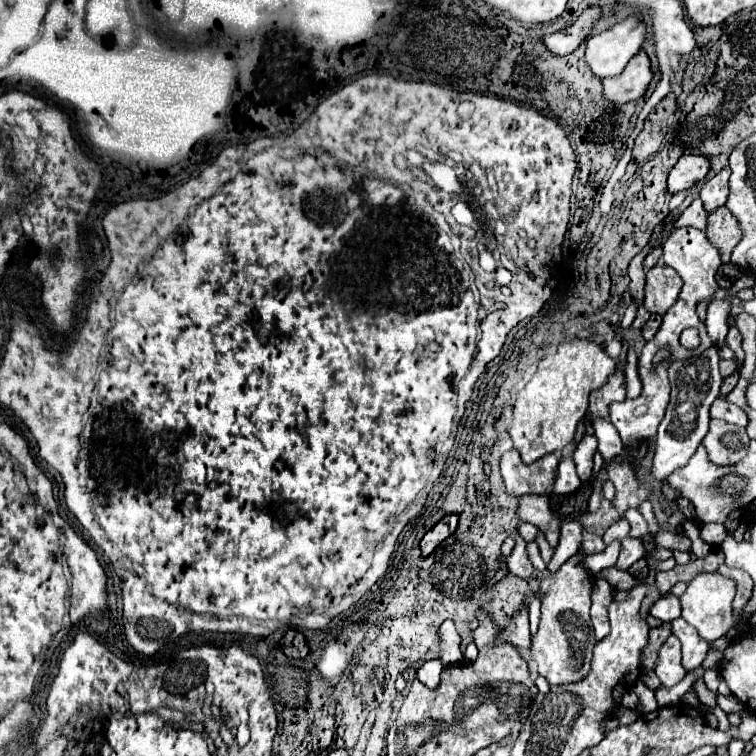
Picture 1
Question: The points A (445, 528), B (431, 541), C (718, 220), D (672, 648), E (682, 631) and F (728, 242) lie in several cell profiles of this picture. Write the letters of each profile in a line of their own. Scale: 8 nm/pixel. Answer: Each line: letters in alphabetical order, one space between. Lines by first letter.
A B
C F
D
E

